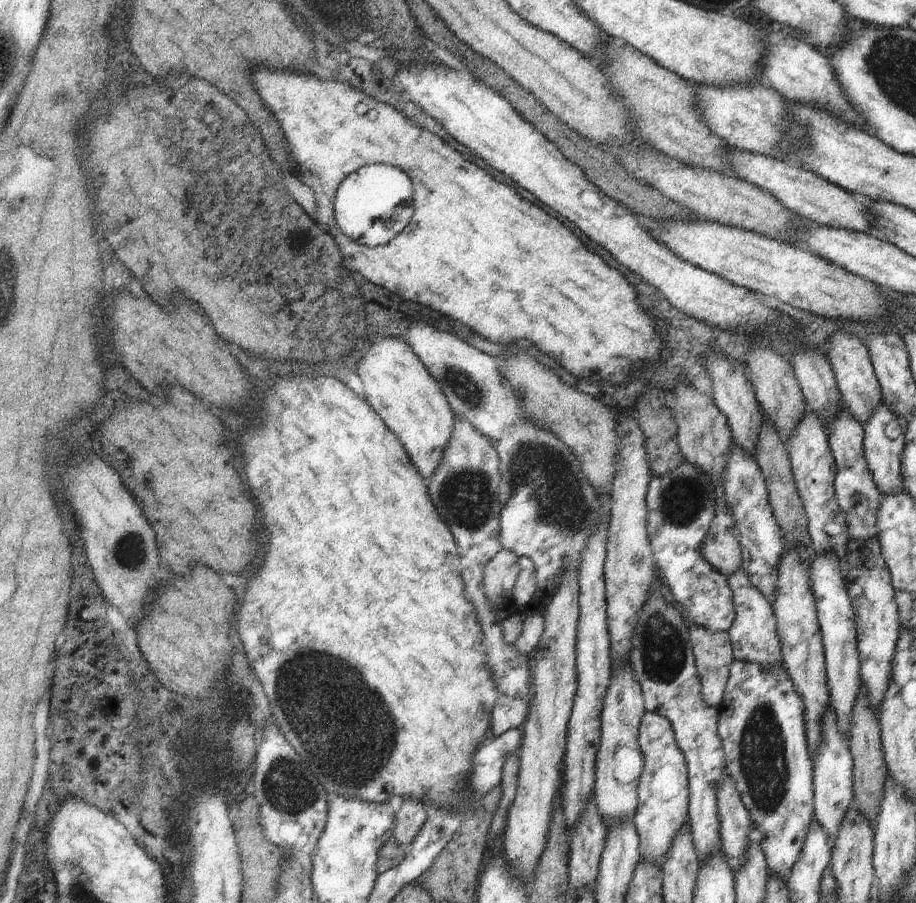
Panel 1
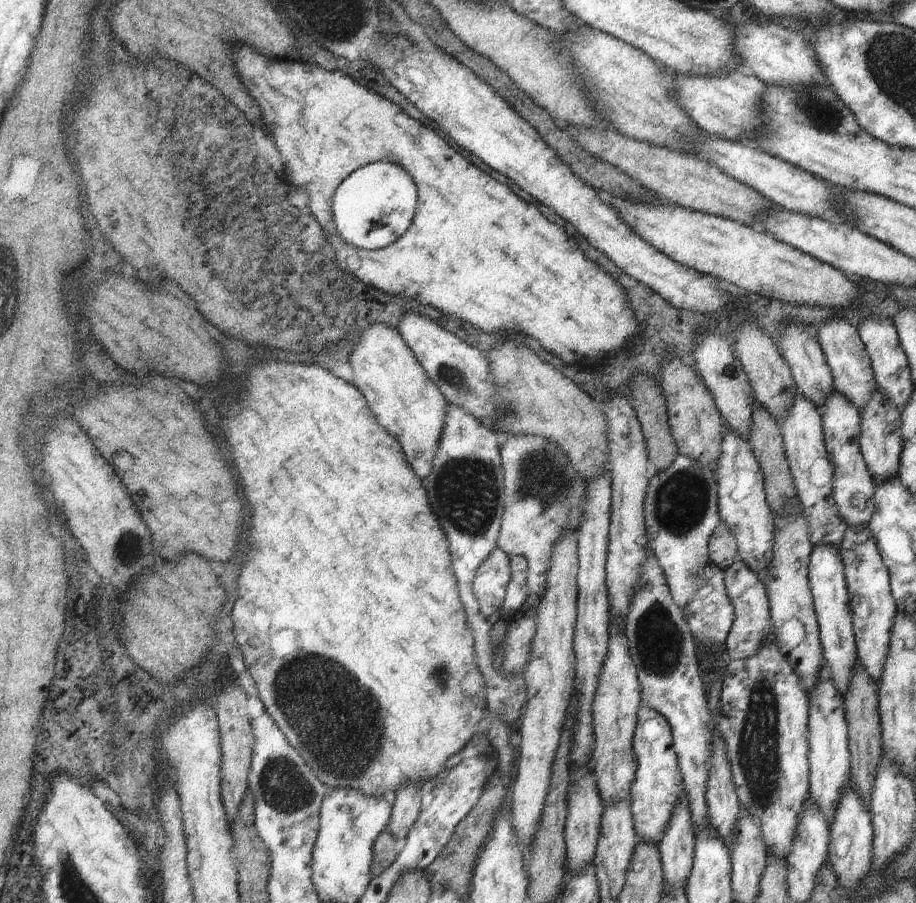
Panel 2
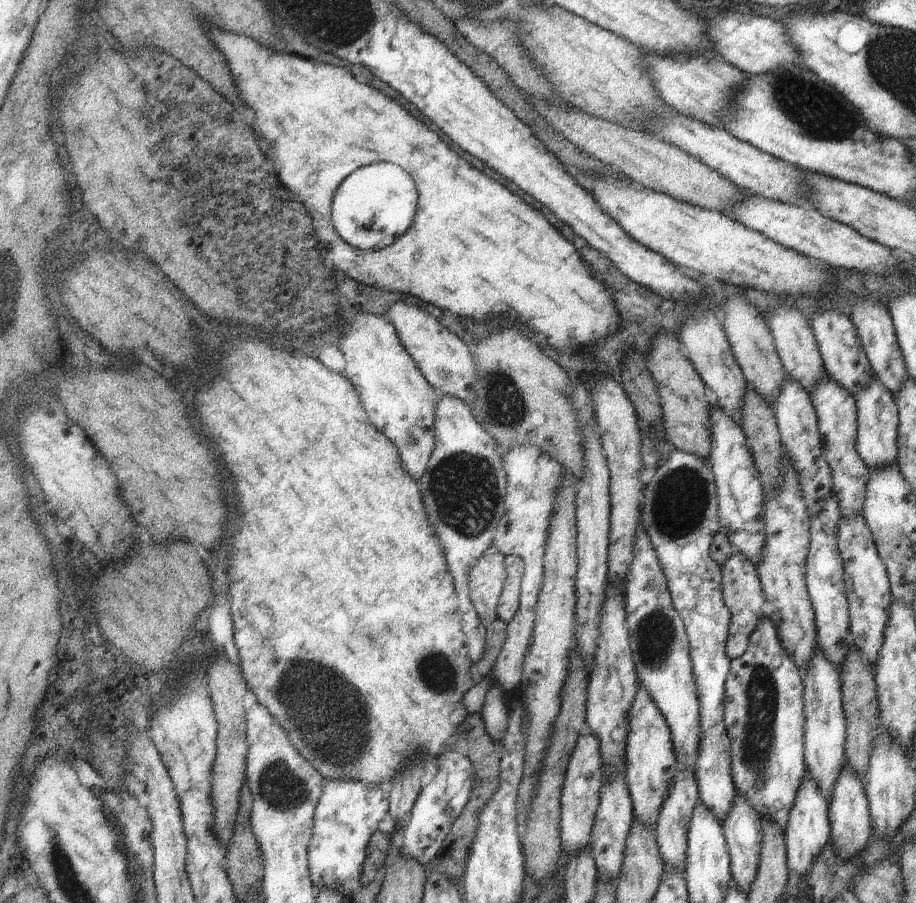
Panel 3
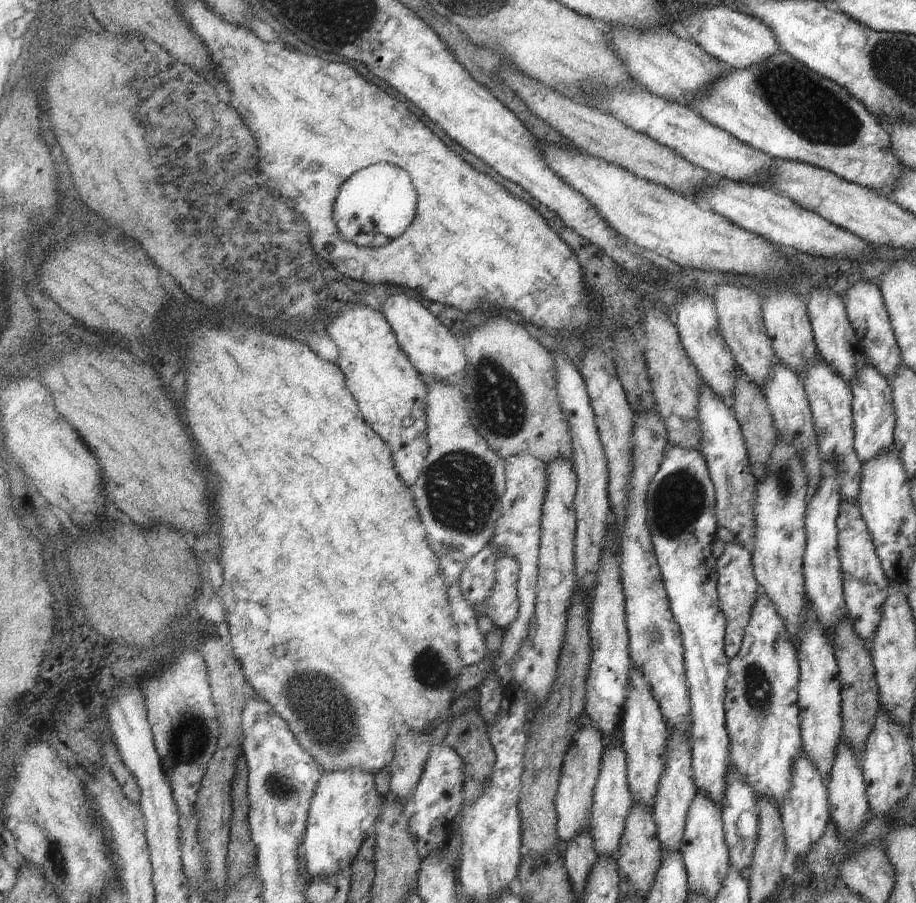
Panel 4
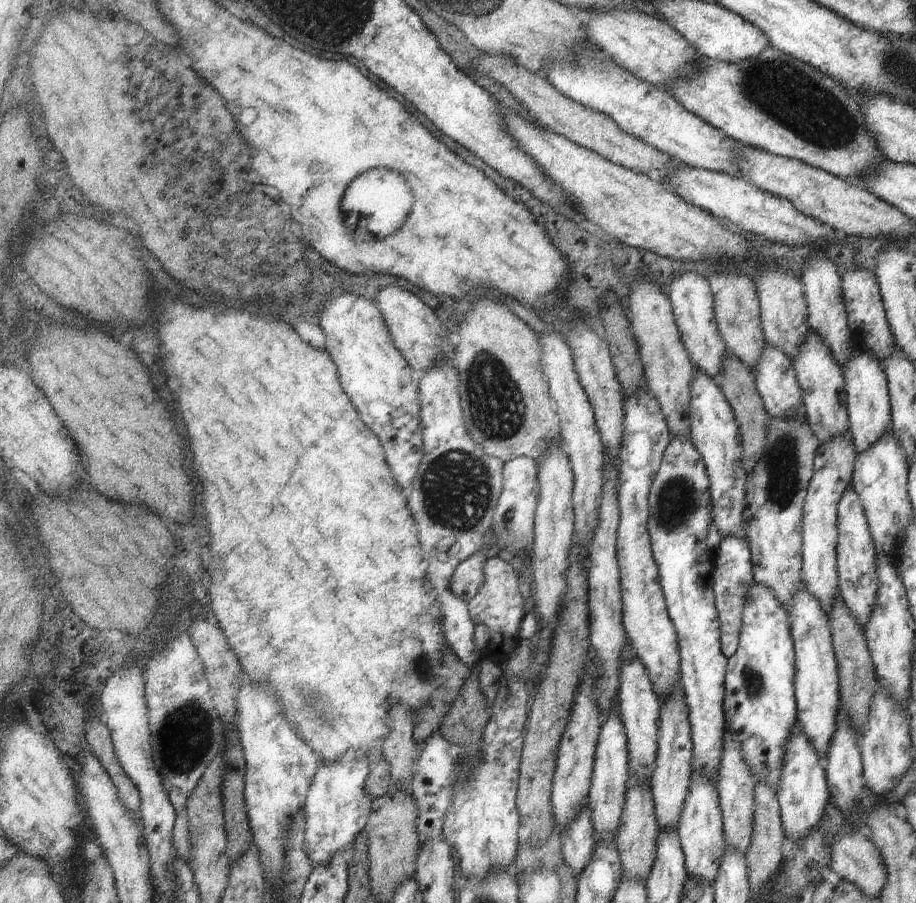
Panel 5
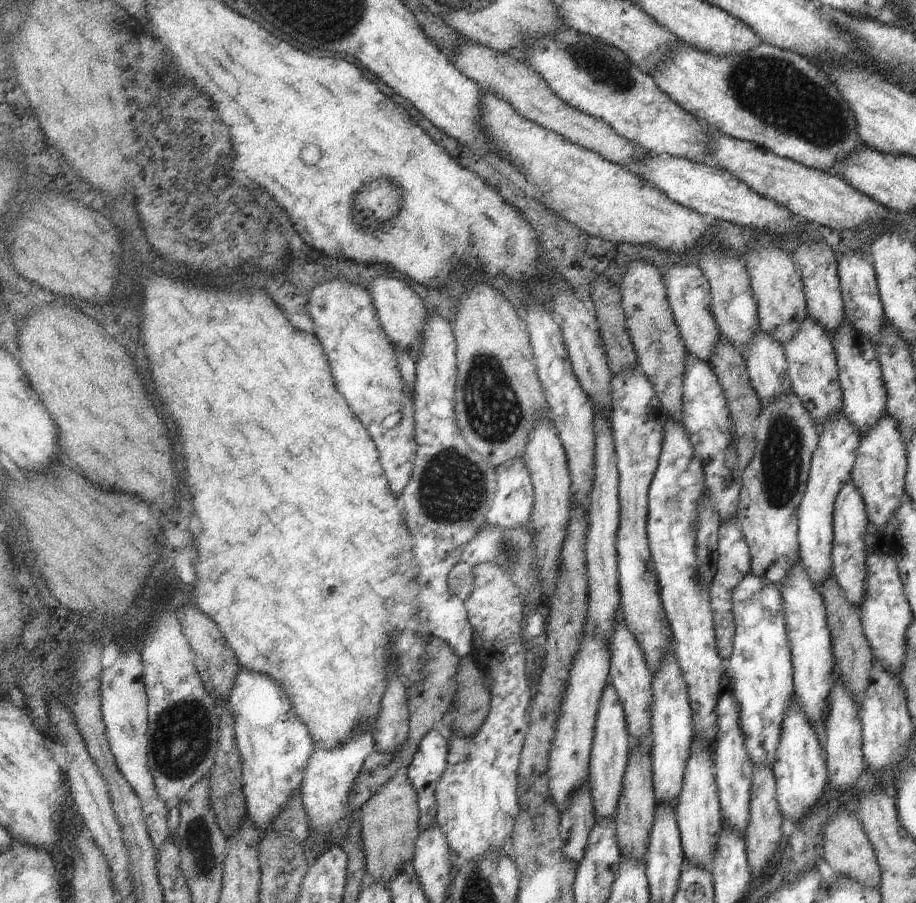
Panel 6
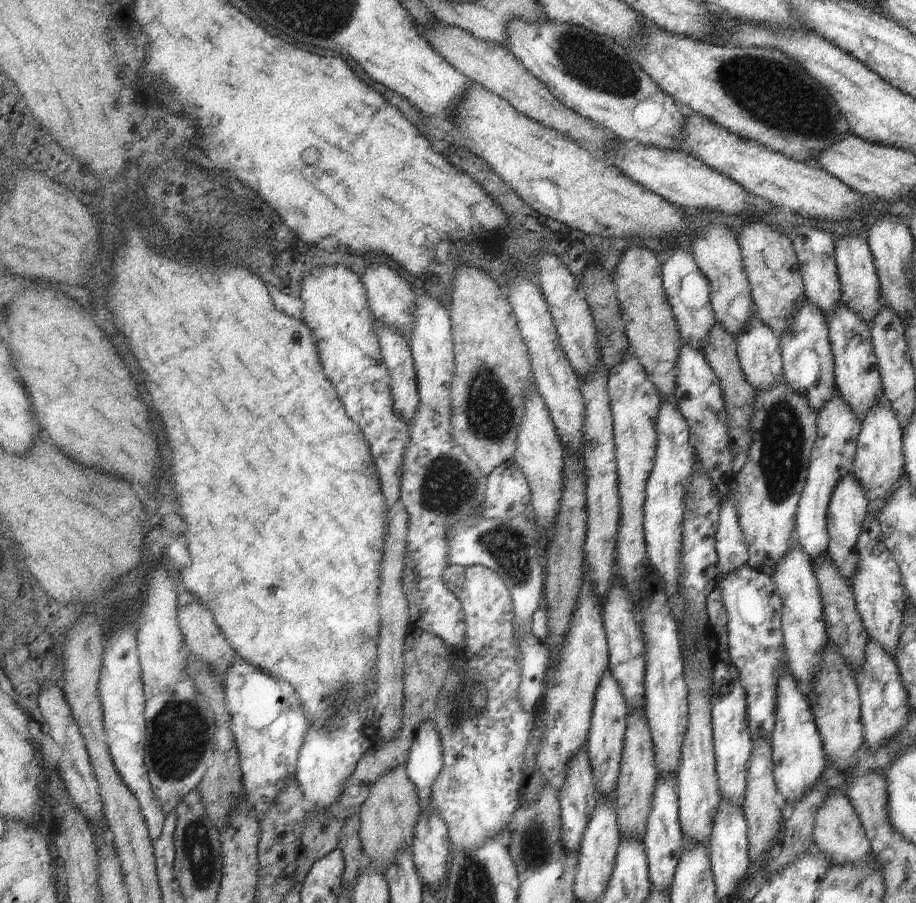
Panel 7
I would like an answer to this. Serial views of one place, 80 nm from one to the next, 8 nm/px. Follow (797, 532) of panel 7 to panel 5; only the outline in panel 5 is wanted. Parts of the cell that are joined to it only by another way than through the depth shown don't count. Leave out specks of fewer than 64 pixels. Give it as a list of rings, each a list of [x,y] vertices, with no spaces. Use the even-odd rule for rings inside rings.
[[[849,432],[819,445],[812,460],[813,474],[809,479],[802,504],[801,584],[817,600],[826,616],[839,595],[835,552],[837,538],[836,504],[851,482],[855,455],[856,452]]]

